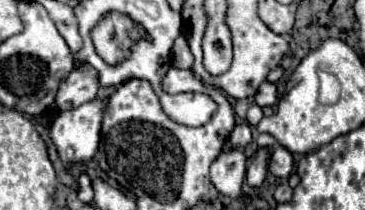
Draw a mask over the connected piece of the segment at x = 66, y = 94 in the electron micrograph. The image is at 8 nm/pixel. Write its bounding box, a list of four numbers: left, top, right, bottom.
[57,65,97,111]

